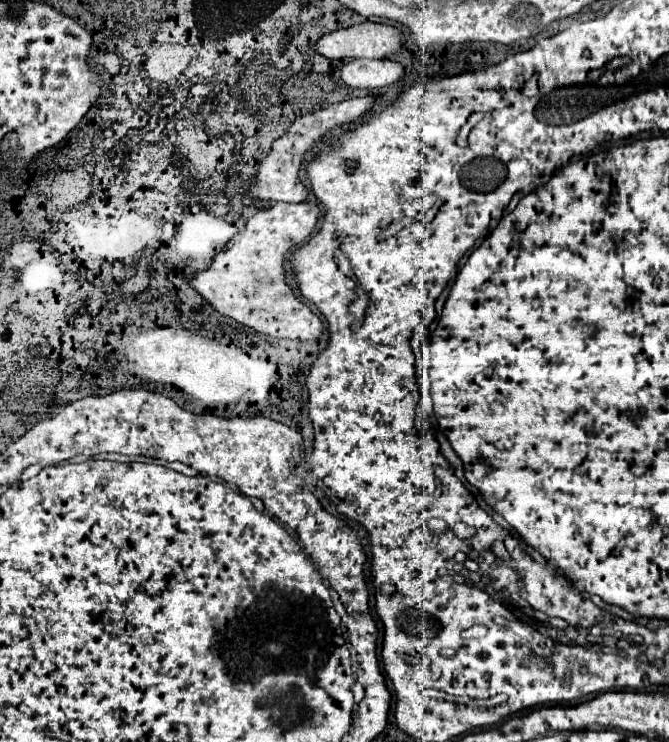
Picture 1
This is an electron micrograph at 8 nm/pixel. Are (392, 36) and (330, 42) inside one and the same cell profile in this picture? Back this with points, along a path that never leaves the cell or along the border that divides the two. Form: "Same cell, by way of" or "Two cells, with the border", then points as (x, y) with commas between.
Same cell, by way of (343, 46)

